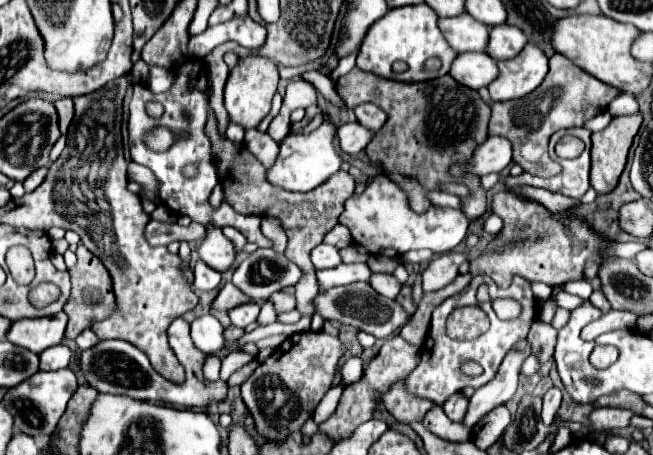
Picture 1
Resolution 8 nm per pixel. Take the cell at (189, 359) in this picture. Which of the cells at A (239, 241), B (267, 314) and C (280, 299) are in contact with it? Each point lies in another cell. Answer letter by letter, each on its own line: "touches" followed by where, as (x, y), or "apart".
A: apart
B: apart
C: apart

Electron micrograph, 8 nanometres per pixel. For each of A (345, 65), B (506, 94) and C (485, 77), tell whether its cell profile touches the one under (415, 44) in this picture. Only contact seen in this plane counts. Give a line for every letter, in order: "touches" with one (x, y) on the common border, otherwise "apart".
A: touches (356, 57)
B: apart
C: touches (452, 62)

